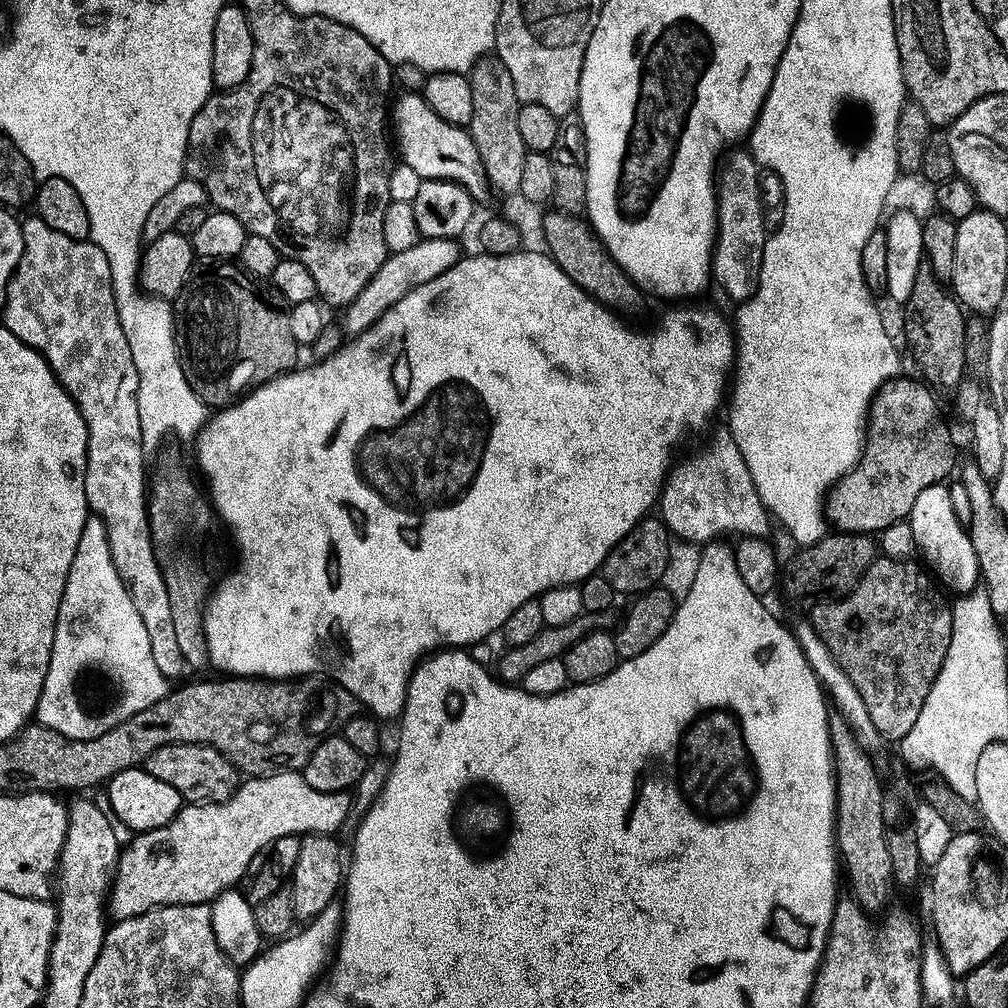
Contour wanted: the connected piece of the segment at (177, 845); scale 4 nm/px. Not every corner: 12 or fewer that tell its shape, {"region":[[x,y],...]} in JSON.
{"region":[[298,772],[181,808],[120,853],[117,921],[215,902],[276,840],[354,812]]}

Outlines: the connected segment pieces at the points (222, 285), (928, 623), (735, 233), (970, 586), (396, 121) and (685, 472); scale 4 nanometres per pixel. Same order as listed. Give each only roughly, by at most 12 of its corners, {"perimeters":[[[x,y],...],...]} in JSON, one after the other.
{"perimeters":[[[232,262],[174,301],[184,376],[209,409],[293,371],[287,315]],[[877,558],[810,623],[881,741],[918,726],[956,616],[919,563]],[[744,152],[718,180],[714,276],[755,296],[770,239],[762,169]],[[944,484],[922,490],[910,527],[949,593],[977,591],[979,556]],[[423,95],[392,108],[401,161],[480,204],[492,187],[471,133]],[[731,431],[669,475],[677,541],[771,537]]]}

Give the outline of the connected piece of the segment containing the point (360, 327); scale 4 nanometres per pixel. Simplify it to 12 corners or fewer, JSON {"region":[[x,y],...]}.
{"region":[[456,238],[391,253],[348,306],[343,331],[369,332],[418,286],[462,259]]}

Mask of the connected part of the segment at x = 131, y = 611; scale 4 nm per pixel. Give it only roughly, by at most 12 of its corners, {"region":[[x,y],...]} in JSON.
{"region":[[89,515],[59,608],[37,708],[41,727],[96,740],[120,714],[90,715],[81,673],[122,663],[128,708],[172,691]]}

